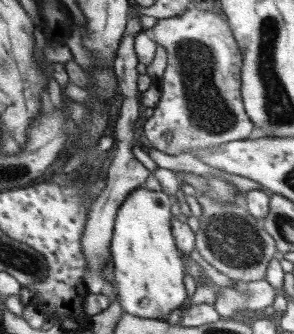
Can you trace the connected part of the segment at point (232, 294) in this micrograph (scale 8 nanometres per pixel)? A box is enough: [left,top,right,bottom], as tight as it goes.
[213,282,276,318]

